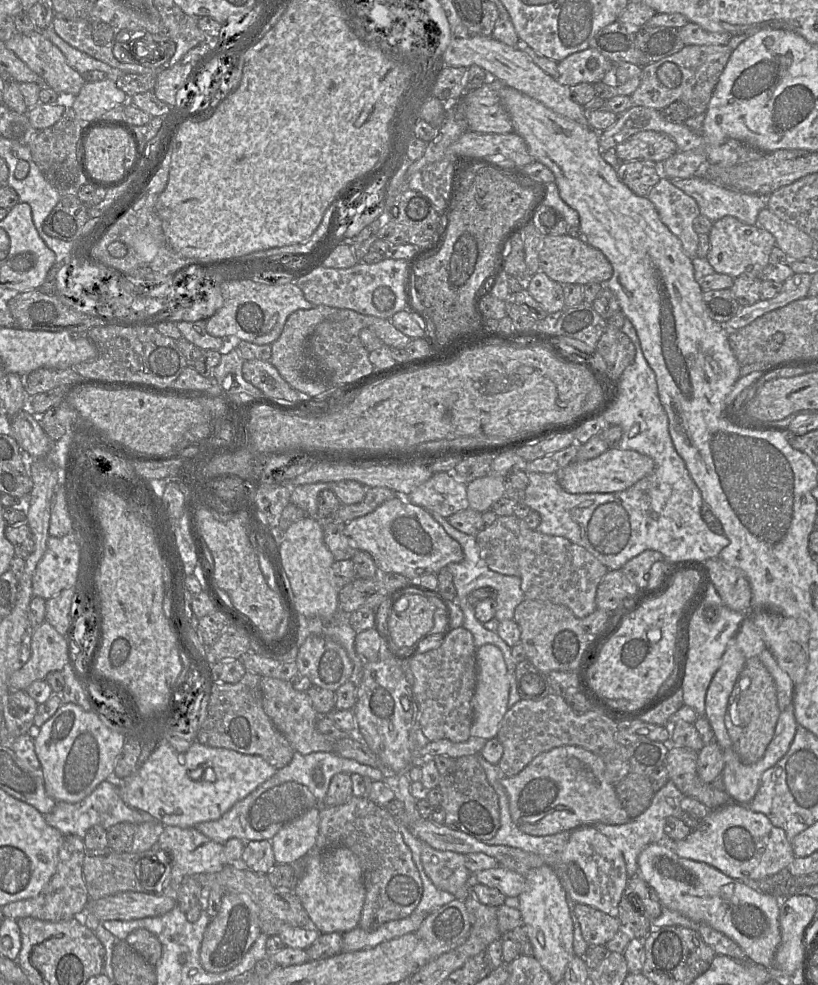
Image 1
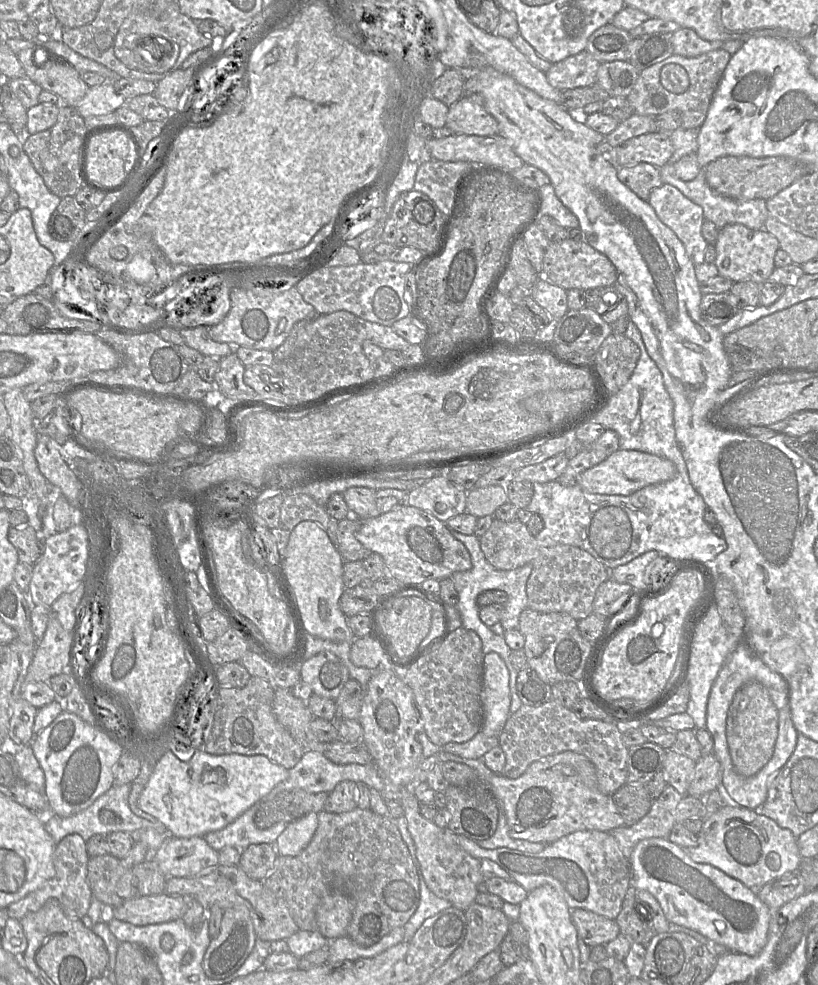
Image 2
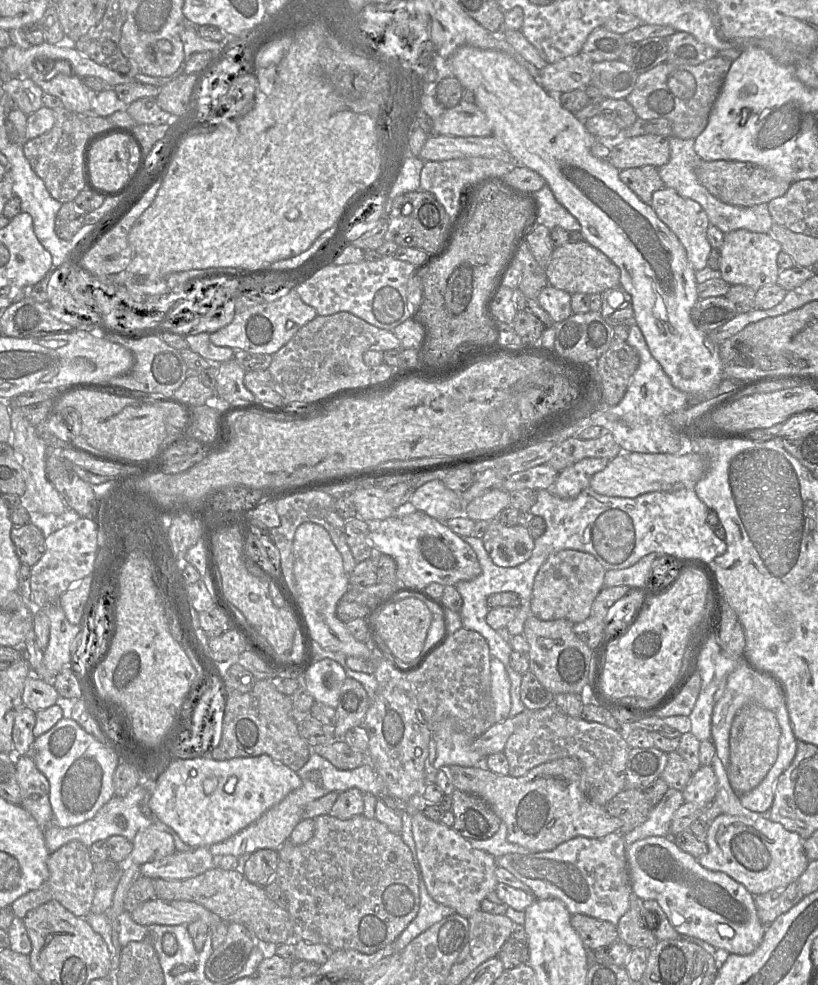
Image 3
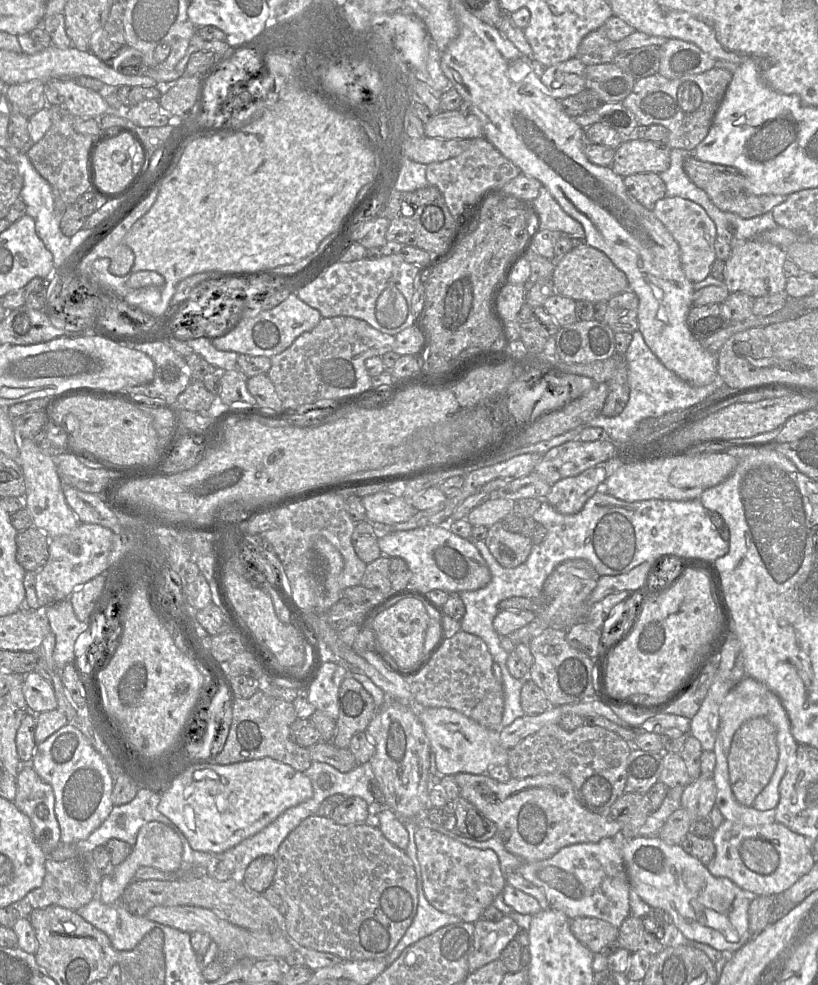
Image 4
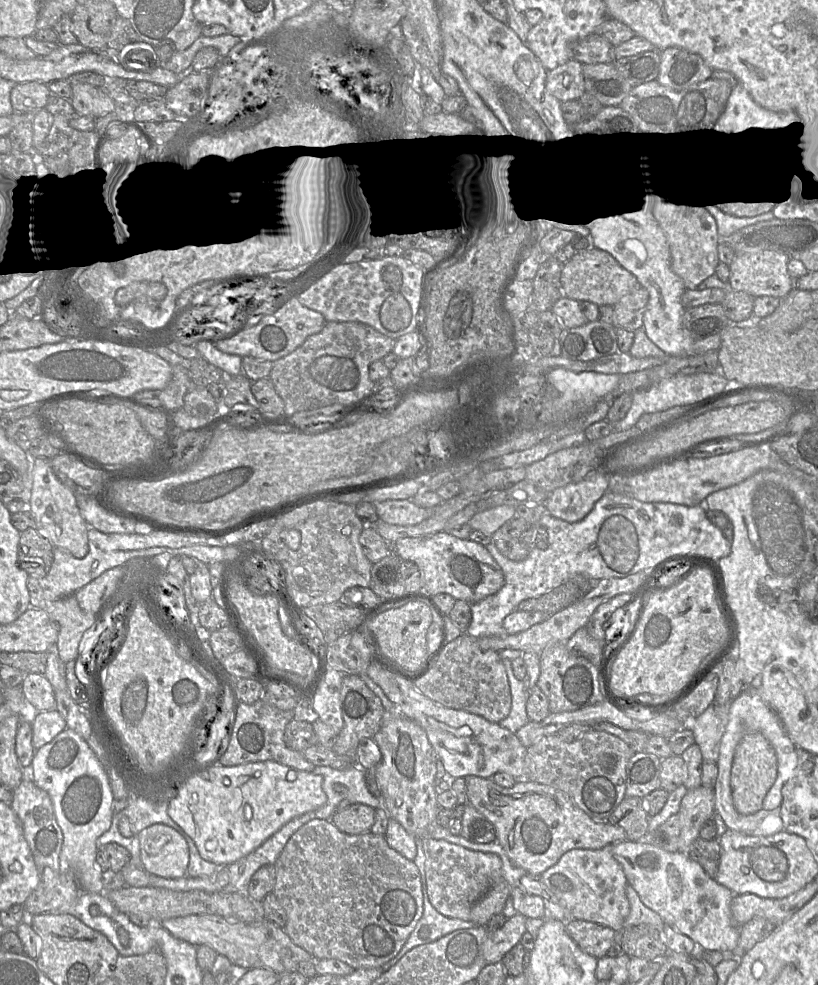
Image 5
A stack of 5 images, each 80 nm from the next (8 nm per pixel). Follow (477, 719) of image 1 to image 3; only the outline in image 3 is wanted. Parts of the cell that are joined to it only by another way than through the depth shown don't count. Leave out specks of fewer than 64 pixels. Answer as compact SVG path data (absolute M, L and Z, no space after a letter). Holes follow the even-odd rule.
M492 657L490 660L490 673L495 721L499 723L509 718L511 709L511 682L504 664L496 657Z

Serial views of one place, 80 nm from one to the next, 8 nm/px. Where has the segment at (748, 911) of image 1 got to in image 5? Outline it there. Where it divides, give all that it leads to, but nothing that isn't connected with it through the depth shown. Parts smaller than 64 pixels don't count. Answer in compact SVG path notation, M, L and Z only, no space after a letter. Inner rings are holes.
M630 840L613 844L610 850L642 903L656 912L665 924L691 938L705 950L732 951L737 946L740 927L735 924L730 909L734 894L709 877L688 855Z

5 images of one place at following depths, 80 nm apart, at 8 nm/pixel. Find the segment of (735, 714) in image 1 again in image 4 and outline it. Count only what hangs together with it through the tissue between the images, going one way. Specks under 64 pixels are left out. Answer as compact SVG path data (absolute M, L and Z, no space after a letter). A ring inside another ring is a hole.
M765 717L744 722L735 732L728 754L728 772L732 793L738 803L752 807L756 797L768 785L778 761L775 727Z

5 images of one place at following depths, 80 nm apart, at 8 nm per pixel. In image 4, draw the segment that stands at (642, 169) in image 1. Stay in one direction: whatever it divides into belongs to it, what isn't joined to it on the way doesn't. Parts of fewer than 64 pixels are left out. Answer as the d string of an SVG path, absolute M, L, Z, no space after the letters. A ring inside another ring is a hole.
M638 173L623 178L628 194L645 208L652 210L655 203L666 196L666 186L659 174Z

